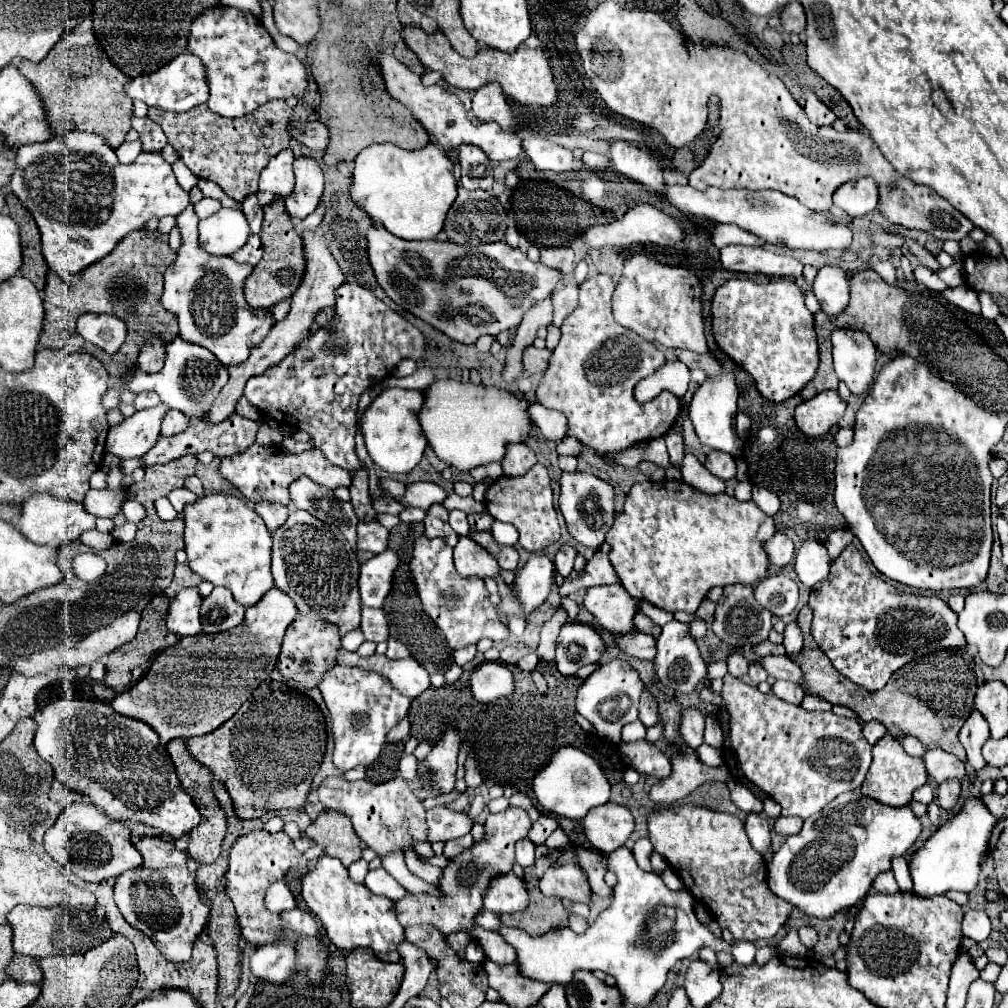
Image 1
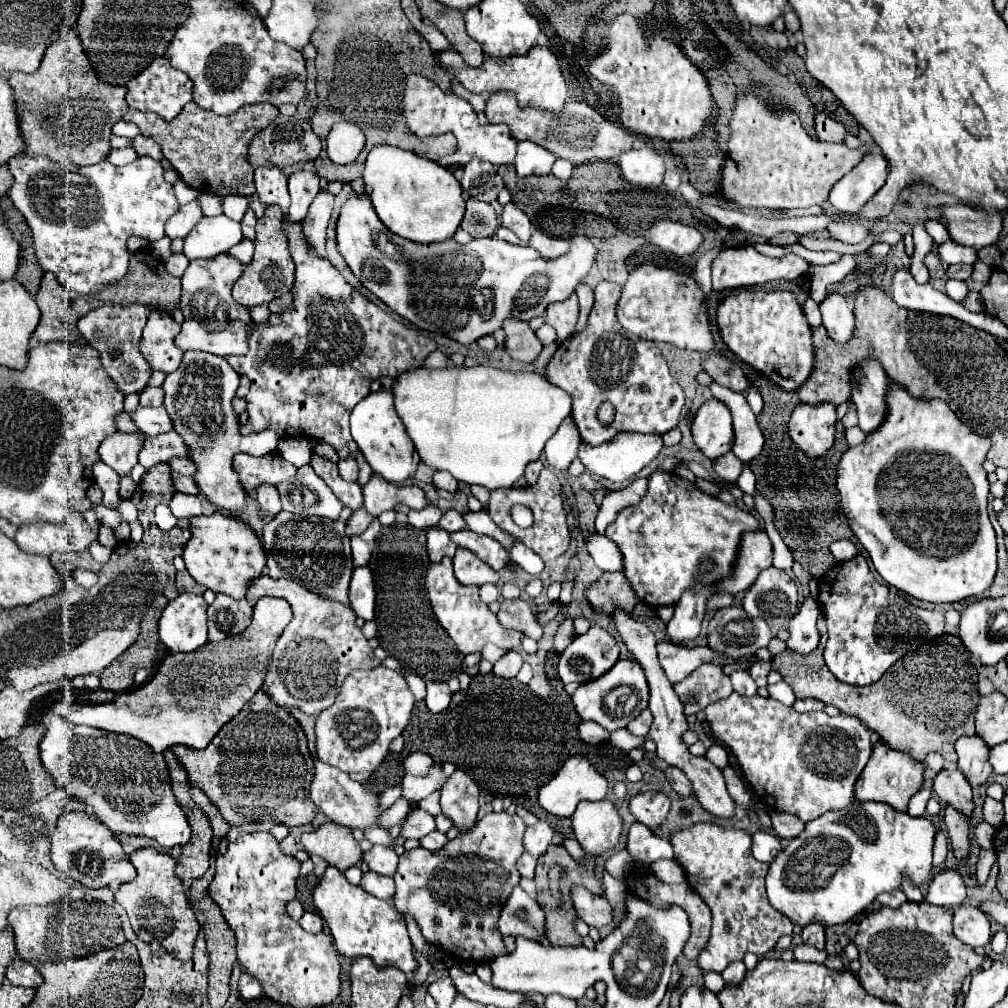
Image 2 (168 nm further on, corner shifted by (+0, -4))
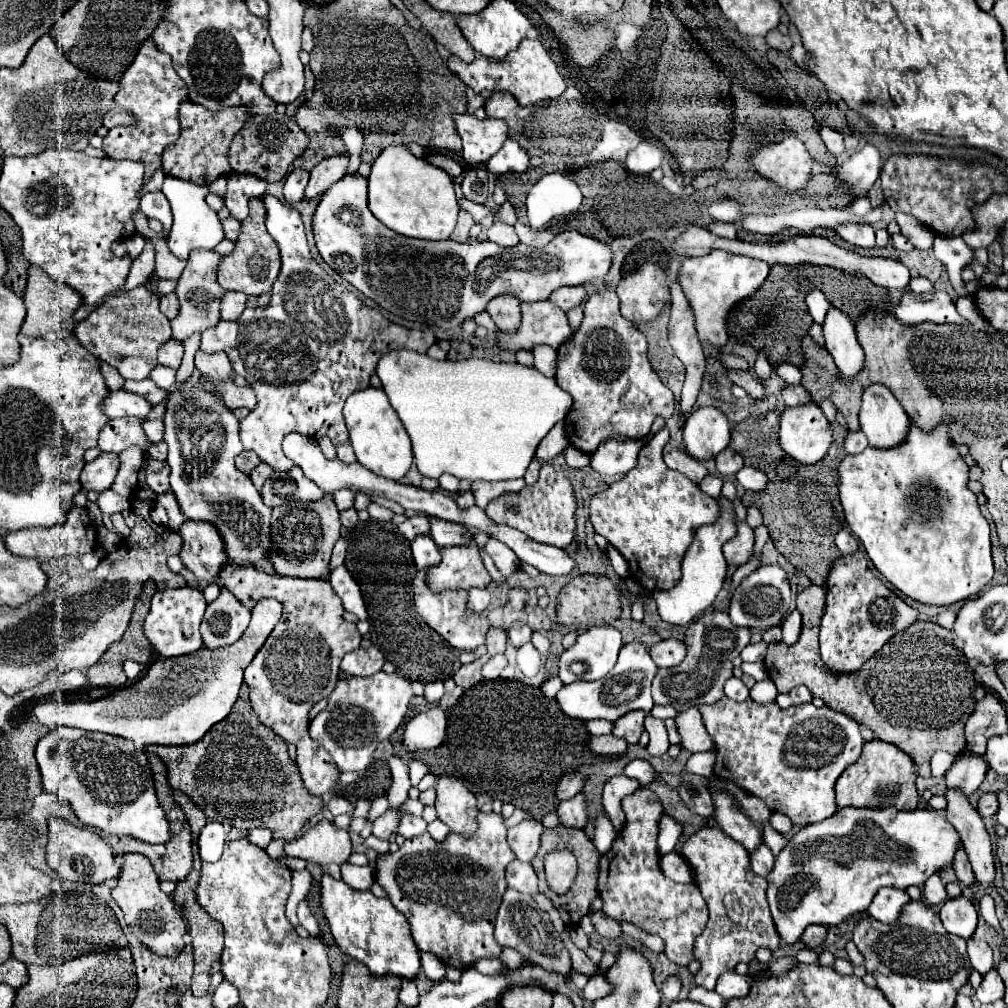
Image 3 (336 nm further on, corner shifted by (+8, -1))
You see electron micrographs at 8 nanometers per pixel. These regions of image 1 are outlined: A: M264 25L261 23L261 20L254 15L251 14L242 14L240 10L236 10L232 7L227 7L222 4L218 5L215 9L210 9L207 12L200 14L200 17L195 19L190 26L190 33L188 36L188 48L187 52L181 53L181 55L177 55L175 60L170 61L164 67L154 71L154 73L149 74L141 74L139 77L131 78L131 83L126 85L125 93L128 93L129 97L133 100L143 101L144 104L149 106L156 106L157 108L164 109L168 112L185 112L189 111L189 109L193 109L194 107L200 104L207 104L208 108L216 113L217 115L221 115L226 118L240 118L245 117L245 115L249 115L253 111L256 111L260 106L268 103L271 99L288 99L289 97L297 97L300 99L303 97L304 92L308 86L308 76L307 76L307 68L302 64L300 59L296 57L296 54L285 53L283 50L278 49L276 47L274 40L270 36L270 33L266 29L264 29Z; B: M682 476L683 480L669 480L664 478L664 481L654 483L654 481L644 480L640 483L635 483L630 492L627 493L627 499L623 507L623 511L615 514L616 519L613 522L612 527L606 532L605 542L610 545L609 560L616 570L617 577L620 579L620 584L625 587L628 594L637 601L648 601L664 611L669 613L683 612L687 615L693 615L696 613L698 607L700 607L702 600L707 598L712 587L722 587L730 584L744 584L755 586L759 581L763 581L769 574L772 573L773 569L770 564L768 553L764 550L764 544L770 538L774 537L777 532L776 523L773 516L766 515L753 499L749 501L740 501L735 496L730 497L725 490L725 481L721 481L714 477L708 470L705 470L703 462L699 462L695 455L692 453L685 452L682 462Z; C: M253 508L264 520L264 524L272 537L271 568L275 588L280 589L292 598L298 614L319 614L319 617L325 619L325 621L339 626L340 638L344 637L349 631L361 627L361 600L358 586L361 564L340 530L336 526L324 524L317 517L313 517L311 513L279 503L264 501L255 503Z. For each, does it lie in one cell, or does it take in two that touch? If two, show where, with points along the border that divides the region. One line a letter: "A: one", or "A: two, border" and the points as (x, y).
A: two, border (187, 52), (195, 54), (204, 65), (208, 85), (206, 102)
B: two, border (683, 479), (687, 484), (706, 493), (723, 492)
C: two, border (290, 507), (285, 522), (271, 534)

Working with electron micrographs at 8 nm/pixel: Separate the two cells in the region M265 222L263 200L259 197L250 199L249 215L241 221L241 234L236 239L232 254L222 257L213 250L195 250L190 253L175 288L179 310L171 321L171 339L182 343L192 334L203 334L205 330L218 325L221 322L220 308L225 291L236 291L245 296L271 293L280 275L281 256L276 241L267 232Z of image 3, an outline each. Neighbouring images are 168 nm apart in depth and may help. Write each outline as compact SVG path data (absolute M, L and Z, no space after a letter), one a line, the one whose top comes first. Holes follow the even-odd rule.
M259 197L250 199L249 215L241 221L241 234L236 239L235 249L229 256L223 256L218 266L217 282L225 291L236 291L245 296L271 293L280 275L281 256L276 241L267 232L265 222L266 208L263 200Z
M195 250L190 253L186 267L175 288L179 301L177 315L171 321L171 339L182 343L196 332L203 334L221 322L220 308L225 290L217 282L217 271L222 256L213 250Z

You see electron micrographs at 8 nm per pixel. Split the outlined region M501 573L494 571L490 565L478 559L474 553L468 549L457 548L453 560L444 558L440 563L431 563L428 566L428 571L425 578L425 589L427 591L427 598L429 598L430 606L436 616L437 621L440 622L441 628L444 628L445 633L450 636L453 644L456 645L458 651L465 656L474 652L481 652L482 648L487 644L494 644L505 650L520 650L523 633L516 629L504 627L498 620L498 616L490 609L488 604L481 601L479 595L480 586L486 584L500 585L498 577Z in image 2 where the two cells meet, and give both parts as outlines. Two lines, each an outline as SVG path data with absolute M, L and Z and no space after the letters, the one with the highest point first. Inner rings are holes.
M457 548L456 553L453 557L453 572L457 581L465 586L484 586L486 584L494 584L500 585L500 581L498 577L501 576L501 573L494 571L494 569L490 568L490 565L478 559L474 553L468 551L468 549Z
M450 558L428 566L425 589L434 616L460 653L466 656L468 653L481 652L487 644L494 644L505 650L520 650L523 633L500 623L498 616L488 609L488 604L481 601L479 587L465 586L457 581L453 572L453 560Z

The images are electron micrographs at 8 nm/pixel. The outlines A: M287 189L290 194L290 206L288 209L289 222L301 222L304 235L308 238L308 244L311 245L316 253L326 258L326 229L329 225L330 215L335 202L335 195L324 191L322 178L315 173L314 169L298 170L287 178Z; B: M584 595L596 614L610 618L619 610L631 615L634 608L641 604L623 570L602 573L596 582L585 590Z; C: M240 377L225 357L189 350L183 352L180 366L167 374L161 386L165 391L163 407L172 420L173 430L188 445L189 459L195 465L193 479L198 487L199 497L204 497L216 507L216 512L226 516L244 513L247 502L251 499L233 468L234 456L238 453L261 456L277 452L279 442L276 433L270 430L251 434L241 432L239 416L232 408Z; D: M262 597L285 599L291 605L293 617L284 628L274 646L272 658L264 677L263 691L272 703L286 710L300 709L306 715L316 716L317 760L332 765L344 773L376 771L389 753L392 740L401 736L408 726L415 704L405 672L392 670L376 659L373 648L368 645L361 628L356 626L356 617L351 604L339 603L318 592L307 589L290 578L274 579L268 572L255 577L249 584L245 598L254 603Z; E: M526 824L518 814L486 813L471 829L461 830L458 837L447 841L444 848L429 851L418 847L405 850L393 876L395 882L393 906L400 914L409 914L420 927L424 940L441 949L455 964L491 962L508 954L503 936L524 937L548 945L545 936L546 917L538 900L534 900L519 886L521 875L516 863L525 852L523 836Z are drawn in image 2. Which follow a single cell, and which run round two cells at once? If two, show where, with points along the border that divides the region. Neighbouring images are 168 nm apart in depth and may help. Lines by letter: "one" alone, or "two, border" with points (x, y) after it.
A: two, border (322, 186), (309, 204), (306, 215), (301, 222)
B: one
C: one
D: two, border (380, 664), (369, 669), (352, 670), (344, 678), (333, 703), (316, 717)
E: two, border (518, 886), (511, 891), (500, 910), (497, 926), (503, 935)

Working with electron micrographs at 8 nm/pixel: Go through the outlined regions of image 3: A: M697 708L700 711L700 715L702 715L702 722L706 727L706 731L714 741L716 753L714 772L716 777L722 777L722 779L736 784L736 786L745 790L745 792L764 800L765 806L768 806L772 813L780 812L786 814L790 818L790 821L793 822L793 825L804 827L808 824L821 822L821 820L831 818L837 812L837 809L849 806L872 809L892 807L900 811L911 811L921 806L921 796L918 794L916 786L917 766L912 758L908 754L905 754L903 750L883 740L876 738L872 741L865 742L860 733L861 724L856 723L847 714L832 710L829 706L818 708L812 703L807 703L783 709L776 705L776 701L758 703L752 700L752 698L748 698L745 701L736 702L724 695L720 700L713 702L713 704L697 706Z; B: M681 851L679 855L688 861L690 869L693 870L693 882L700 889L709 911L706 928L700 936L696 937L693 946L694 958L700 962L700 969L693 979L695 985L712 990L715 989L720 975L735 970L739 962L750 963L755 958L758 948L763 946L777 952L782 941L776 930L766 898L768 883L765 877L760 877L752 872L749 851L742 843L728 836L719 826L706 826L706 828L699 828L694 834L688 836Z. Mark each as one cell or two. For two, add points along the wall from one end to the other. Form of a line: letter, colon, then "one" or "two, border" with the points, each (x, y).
A: two, border (865, 742), (858, 759), (835, 782), (835, 804), (838, 808)
B: one

